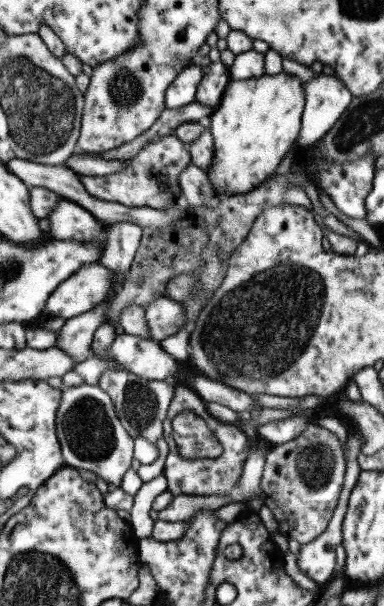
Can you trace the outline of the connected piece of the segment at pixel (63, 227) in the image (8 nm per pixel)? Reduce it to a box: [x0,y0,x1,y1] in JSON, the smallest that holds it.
[46,198,104,242]

